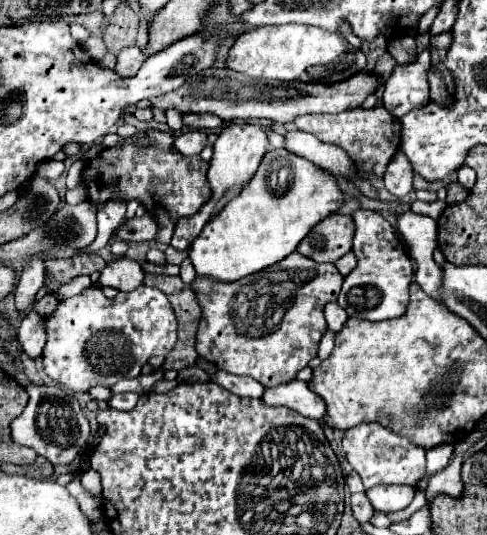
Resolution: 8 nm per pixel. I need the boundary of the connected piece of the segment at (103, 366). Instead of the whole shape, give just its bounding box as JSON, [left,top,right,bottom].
[42,285,176,391]

